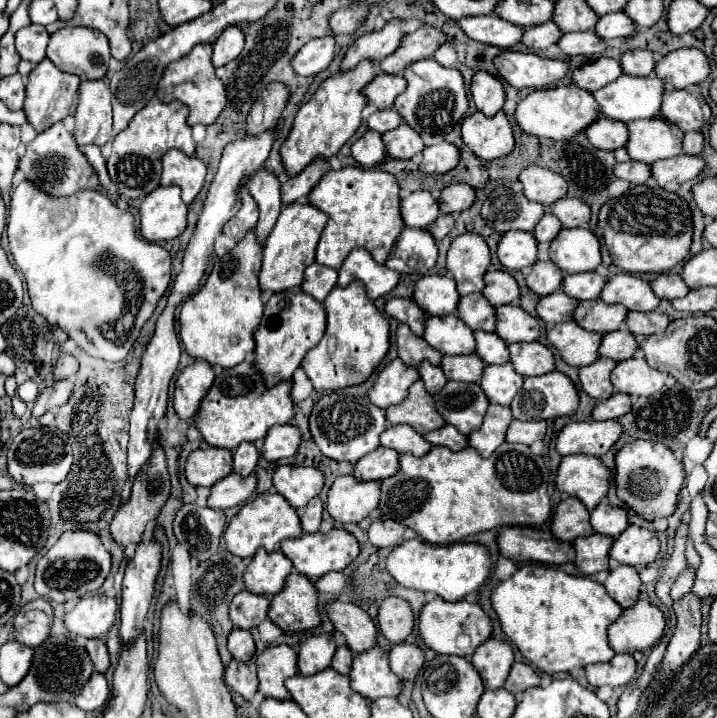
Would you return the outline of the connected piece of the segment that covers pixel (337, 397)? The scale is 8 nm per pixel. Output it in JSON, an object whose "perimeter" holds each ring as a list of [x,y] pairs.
{"perimeter":[[[346,390],[324,392],[318,402],[312,406],[310,418],[310,434],[312,442],[320,448],[320,452],[338,462],[356,464],[362,456],[376,450],[380,446],[380,434],[388,426],[384,410],[376,408],[366,396],[348,396]]]}

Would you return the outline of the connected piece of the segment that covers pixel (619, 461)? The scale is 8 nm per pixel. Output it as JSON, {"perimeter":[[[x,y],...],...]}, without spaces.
{"perimeter":[[[636,440],[632,444],[622,446],[616,452],[616,472],[614,472],[616,494],[626,506],[630,506],[644,520],[668,518],[676,510],[682,482],[684,482],[682,462],[678,462],[672,450],[664,444],[656,444],[650,440]]]}

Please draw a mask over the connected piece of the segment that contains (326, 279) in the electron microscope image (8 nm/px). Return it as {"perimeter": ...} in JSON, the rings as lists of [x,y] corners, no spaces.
{"perimeter":[[[310,264],[304,272],[304,282],[302,282],[302,290],[310,296],[314,296],[318,302],[324,302],[324,298],[328,296],[328,292],[336,286],[336,278],[338,272],[328,268],[328,266],[320,266],[320,264]]]}

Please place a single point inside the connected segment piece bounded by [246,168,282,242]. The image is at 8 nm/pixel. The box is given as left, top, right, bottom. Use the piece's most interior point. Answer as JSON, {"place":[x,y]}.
{"place":[265,188]}

